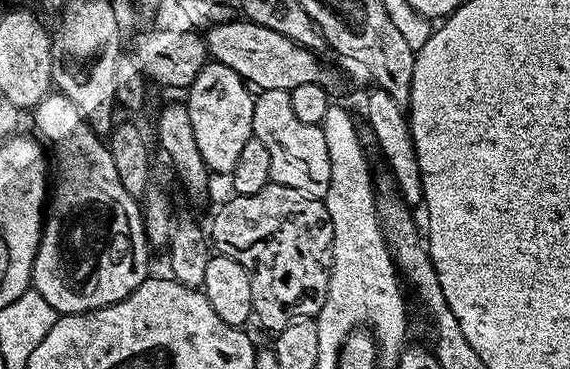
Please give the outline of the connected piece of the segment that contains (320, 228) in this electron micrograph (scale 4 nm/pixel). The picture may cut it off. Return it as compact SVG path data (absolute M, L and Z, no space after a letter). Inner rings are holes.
M269 181L265 187L258 189L258 193L250 193L249 195L233 194L232 199L228 199L216 211L216 216L212 219L212 231L210 227L210 239L214 244L215 250L221 255L230 257L234 261L238 261L238 265L242 265L248 270L250 277L250 293L252 294L252 309L255 318L260 318L260 323L266 330L271 333L277 333L283 330L288 324L297 320L311 320L322 309L322 301L326 301L326 289L328 288L328 273L330 270L330 252L332 249L332 222L330 221L330 213L326 209L323 198L315 195L307 195L298 189L290 189L286 185L278 185Z

